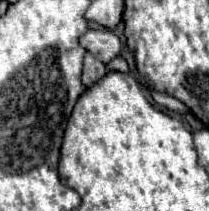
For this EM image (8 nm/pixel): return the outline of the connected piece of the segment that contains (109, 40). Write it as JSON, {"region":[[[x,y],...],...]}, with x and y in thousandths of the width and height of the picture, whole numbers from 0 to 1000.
{"region":[[[431,137],[411,166],[392,166],[383,204],[411,242],[431,242],[469,289],[507,308],[574,261],[574,223],[584,223],[574,185],[526,137]]]}

